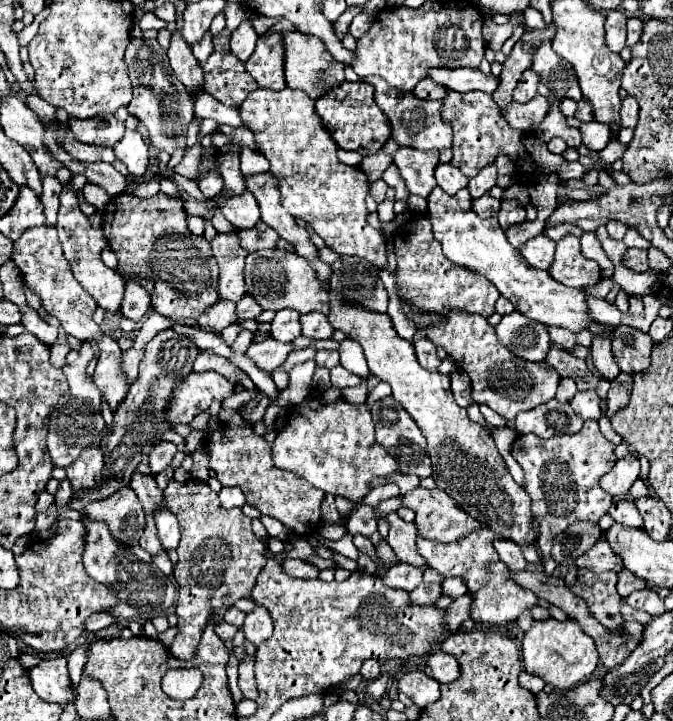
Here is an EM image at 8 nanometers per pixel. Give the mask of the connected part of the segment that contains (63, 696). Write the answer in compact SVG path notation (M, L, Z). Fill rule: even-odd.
M65 657L41 659L39 665L29 669L29 677L31 677L35 693L43 701L65 705L73 697L69 691L69 673L67 673Z

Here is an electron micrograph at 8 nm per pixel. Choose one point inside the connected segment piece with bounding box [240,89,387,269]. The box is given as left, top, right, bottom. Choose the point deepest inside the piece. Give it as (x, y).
(315, 186)

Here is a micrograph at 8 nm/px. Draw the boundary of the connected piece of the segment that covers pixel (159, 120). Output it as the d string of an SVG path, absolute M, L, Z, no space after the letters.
M137 39L137 45L129 45L125 53L129 77L133 81L133 99L127 111L135 115L149 135L149 143L157 151L167 149L187 149L187 127L193 119L193 99L189 97L185 85L169 69L167 51L157 41Z

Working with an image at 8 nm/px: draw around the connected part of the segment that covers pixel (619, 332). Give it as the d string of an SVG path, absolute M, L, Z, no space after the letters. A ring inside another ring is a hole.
M617 325L613 329L613 353L615 359L621 359L621 371L645 371L651 363L653 341L647 333L635 327Z

